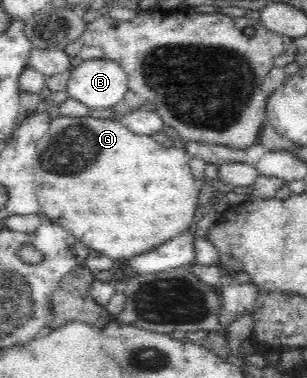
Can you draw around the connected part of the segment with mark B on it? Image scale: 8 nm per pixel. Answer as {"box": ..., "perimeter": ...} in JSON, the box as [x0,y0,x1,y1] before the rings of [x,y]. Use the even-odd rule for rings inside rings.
{"box":[66,59,130,111],"perimeter":[[[91,59],[71,71],[66,91],[90,111],[105,111],[119,104],[130,90],[128,76],[121,65],[115,61]]]}

